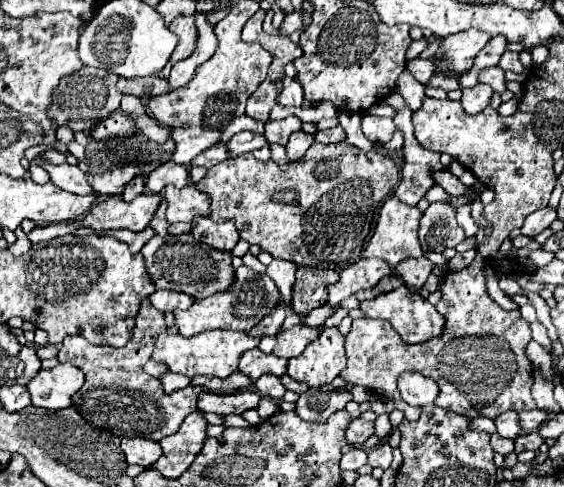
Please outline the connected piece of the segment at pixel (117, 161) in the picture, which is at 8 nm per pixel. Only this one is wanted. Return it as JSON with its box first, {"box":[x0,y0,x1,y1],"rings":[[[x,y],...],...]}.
{"box":[77,133,175,195],"rings":[[[143,133],[127,135],[127,137],[107,137],[107,139],[93,139],[89,137],[89,143],[85,147],[85,159],[77,163],[77,167],[87,175],[89,185],[99,191],[99,195],[121,195],[123,183],[131,181],[135,175],[147,175],[159,167],[161,163],[171,159],[171,151],[175,151],[173,139],[169,139],[165,145],[157,145]]]}

